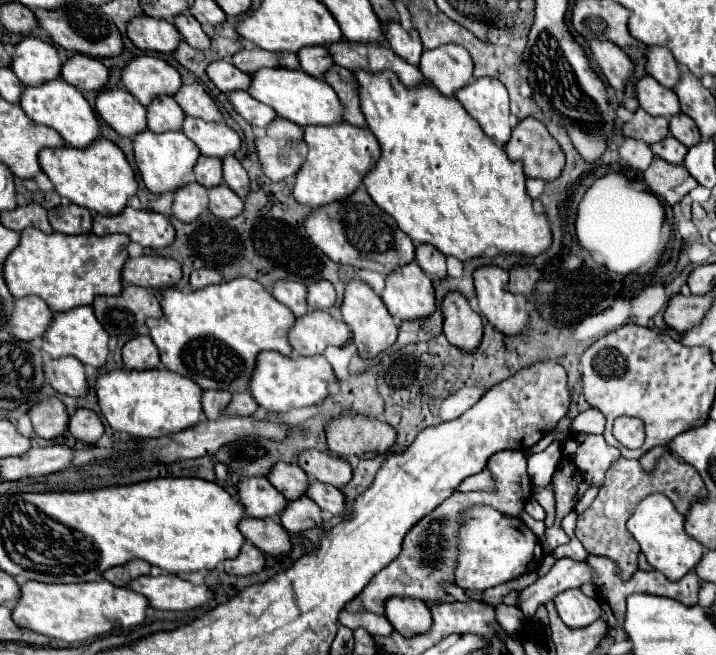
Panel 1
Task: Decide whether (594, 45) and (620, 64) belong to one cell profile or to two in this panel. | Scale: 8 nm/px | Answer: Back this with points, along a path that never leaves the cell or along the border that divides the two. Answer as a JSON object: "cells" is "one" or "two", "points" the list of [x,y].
{"cells":"one","points":[[607,54]]}

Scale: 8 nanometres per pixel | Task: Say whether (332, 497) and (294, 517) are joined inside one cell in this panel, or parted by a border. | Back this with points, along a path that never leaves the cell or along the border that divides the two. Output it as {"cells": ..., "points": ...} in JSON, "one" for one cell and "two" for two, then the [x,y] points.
{"cells":"two","points":[[306,495],[318,504],[318,507],[322,510],[322,513],[325,515]]}

